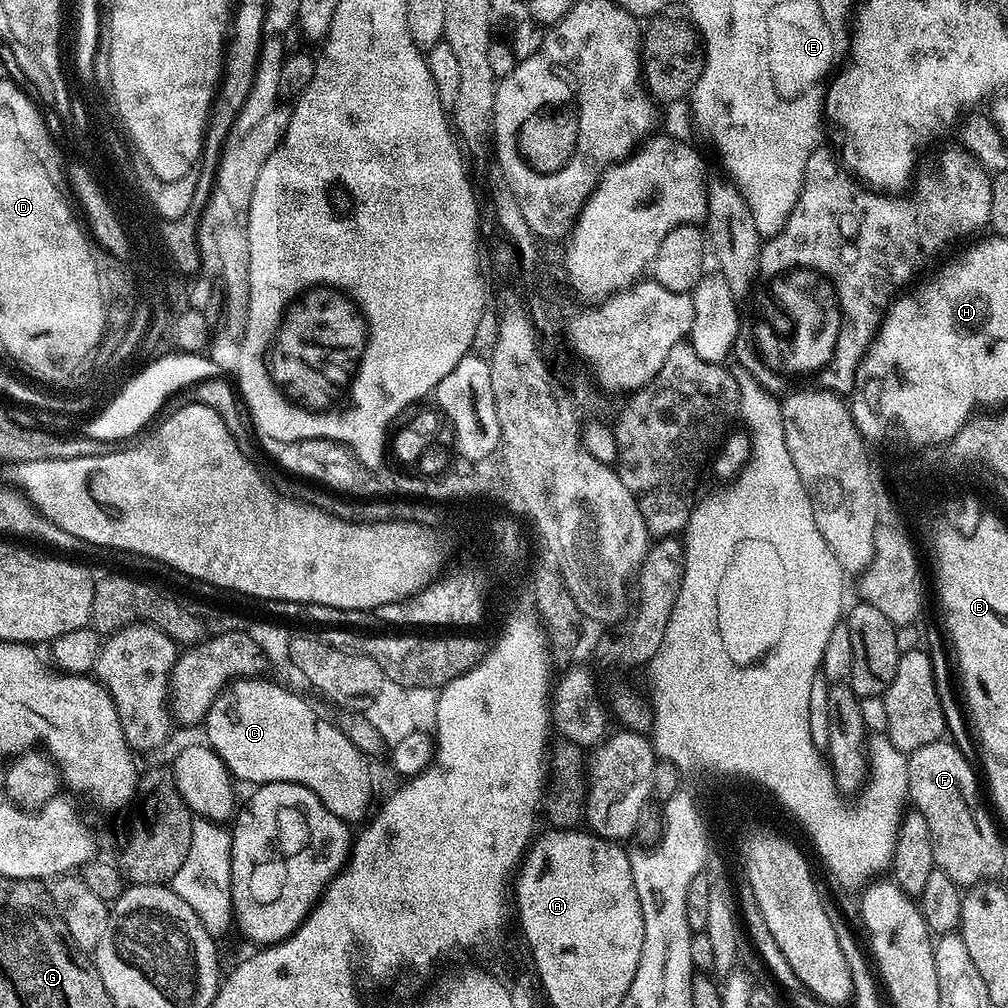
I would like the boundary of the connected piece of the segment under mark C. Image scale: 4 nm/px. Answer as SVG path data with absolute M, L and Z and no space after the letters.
M237 679L217 696L202 721L202 728L208 731L208 747L213 748L222 758L222 762L237 781L245 780L251 786L278 782L300 784L309 788L326 806L326 810L333 812L339 820L363 821L369 815L368 807L372 804L372 776L368 773L369 761L365 755L355 748L341 728L323 720L298 693L264 679Z

